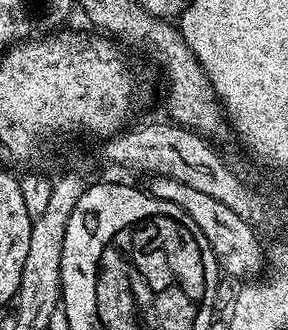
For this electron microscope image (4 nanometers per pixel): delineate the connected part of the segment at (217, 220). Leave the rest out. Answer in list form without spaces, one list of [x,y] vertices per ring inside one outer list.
[[[152,176],[150,178],[151,186],[149,186],[149,192],[152,197],[156,197],[157,199],[161,199],[162,201],[168,201],[169,203],[173,203],[177,207],[181,207],[181,211],[185,211],[185,215],[189,215],[194,221],[197,223],[197,227],[201,227],[201,235],[205,235],[205,239],[209,239],[209,247],[213,251],[213,255],[215,256],[215,262],[218,263],[220,270],[226,276],[232,279],[240,279],[239,277],[247,277],[243,279],[255,279],[260,276],[261,270],[264,268],[265,265],[265,245],[263,249],[263,245],[259,242],[258,237],[255,235],[257,233],[256,226],[252,225],[250,221],[246,221],[245,219],[241,219],[241,215],[237,215],[237,211],[233,211],[230,207],[225,207],[225,203],[220,203],[217,199],[212,199],[210,195],[205,195],[202,191],[196,191],[194,187],[189,187],[189,183],[181,183],[177,179],[173,179],[172,177],[159,177],[159,176]]]

